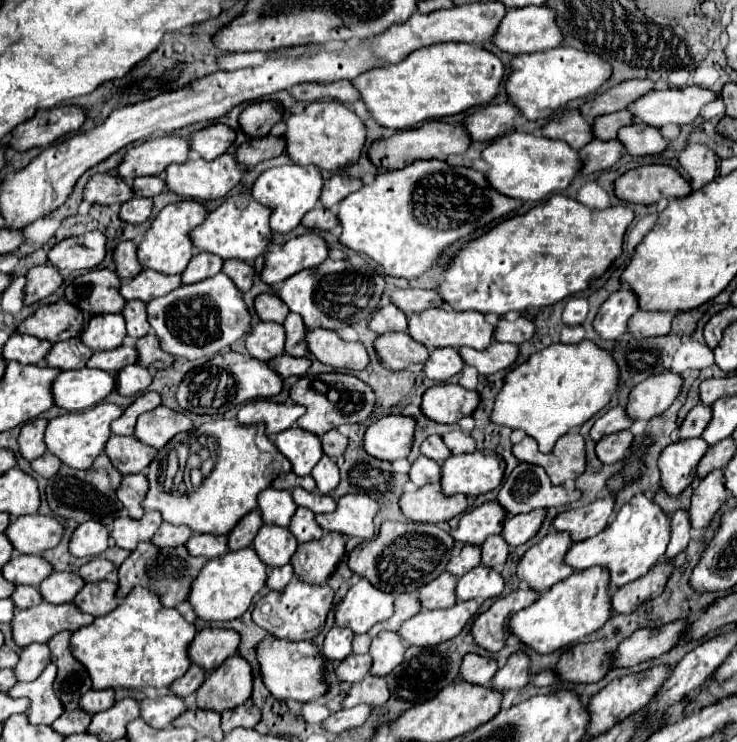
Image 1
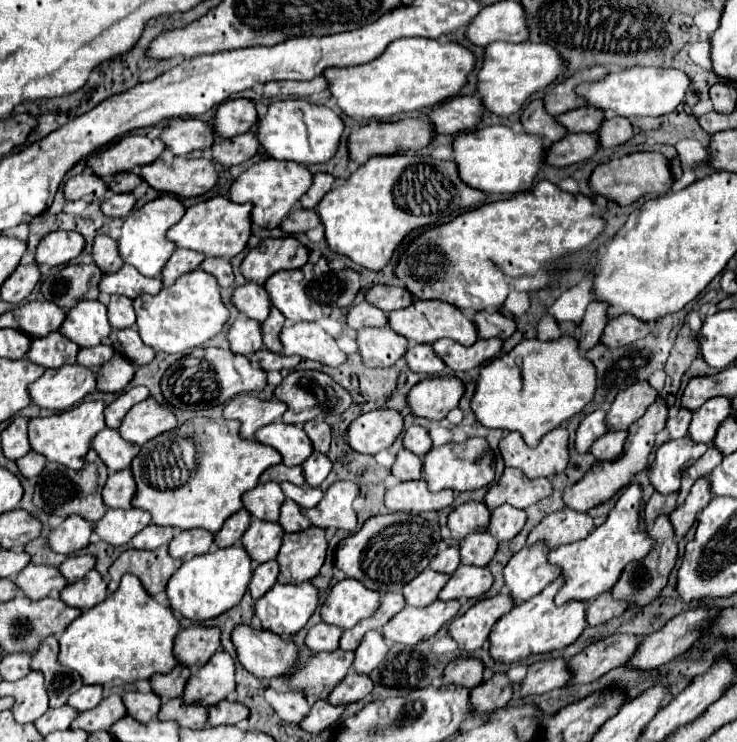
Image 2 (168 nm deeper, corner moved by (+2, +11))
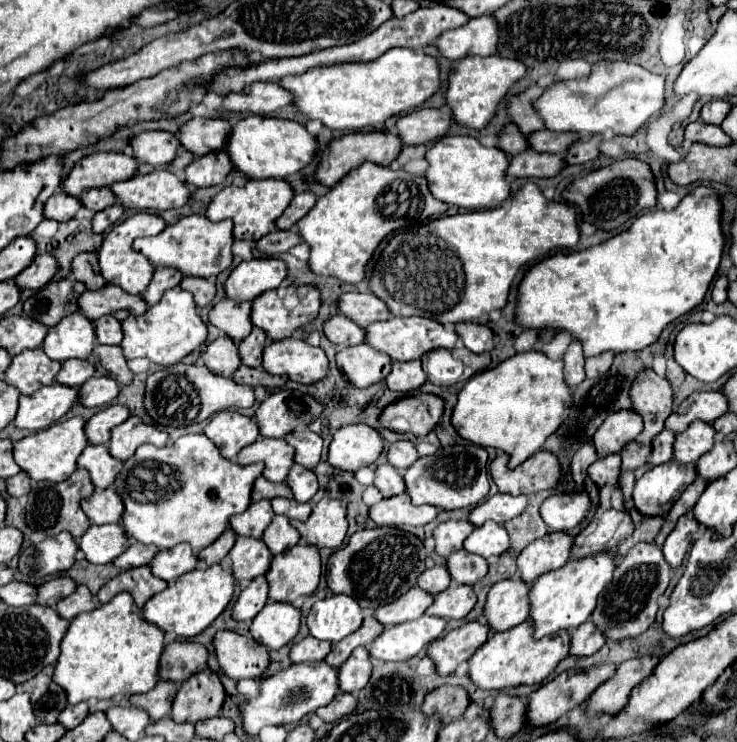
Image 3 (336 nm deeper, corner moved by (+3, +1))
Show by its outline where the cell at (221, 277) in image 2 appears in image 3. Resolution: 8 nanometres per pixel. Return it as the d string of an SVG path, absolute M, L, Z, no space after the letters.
M182 278L180 282L182 290L188 290L194 296L194 302L198 308L204 308L212 302L212 298L216 296L216 286L204 278Z

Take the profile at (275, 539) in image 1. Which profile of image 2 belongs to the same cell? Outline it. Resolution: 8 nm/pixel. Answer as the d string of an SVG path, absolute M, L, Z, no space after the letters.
M251 520L251 526L243 534L243 546L249 552L249 556L261 564L267 560L275 560L279 554L279 548L283 544L285 530L279 522L267 522L267 520Z

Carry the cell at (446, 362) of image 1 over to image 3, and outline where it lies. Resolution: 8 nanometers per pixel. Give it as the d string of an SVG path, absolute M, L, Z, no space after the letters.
M420 360L412 362L392 362L390 374L384 378L388 390L394 392L412 392L426 382L426 374L420 366Z

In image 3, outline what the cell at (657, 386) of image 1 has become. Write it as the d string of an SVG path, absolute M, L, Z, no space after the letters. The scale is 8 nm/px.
M620 410L610 414L592 436L596 454L600 458L620 452L642 432L642 418L632 410Z

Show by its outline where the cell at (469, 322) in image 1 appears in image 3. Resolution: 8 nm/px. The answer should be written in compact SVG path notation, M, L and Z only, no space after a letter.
M388 318L384 322L374 322L372 326L366 328L366 340L368 346L372 346L378 352L388 354L392 360L408 362L408 360L418 360L422 358L428 350L434 348L454 348L458 344L458 334L454 334L452 328L440 326L440 322L434 322L430 318Z

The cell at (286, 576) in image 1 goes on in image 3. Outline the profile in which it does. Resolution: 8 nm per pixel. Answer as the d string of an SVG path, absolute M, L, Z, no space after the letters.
M258 576L244 588L238 600L232 606L232 618L236 622L250 622L266 604L268 600L268 582L264 576Z

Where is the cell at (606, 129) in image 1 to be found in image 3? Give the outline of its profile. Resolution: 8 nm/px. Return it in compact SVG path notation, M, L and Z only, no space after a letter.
M538 130L528 136L528 144L536 152L548 152L548 154L564 154L568 146L574 142L576 134L556 134L548 130Z

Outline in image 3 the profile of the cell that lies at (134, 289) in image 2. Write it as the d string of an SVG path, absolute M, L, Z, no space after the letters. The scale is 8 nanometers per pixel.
M104 286L104 288L94 290L94 292L86 290L78 298L78 308L92 322L96 318L102 318L102 316L108 316L108 314L114 316L114 318L118 318L122 322L128 316L140 316L140 314L144 314L144 310L148 306L142 300L142 296L126 294L118 286Z

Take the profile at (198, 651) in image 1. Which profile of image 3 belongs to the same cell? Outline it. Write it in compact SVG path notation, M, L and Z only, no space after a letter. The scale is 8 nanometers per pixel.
M170 642L164 648L164 654L160 656L160 670L158 678L168 682L184 682L198 670L206 666L208 650L202 644L196 642Z

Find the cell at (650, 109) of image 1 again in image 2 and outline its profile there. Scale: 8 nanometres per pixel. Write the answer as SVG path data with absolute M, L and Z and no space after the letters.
M627 68L623 72L611 72L603 80L593 84L581 84L577 94L585 96L589 106L601 110L613 110L619 116L665 116L673 112L687 94L691 78L681 70L663 70L663 68Z

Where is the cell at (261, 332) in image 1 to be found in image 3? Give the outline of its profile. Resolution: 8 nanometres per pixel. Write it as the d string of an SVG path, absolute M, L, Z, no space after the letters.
M220 334L214 342L210 342L204 352L200 354L204 366L208 366L208 370L220 374L220 376L232 376L236 372L236 368L240 366L240 356L236 350L236 344Z

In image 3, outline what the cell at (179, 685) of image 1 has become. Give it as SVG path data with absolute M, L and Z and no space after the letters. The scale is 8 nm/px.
M158 682L150 692L134 694L130 698L130 702L132 702L132 706L138 706L144 712L148 712L150 720L156 722L170 714L176 690L178 690L178 684L174 684L174 682Z

